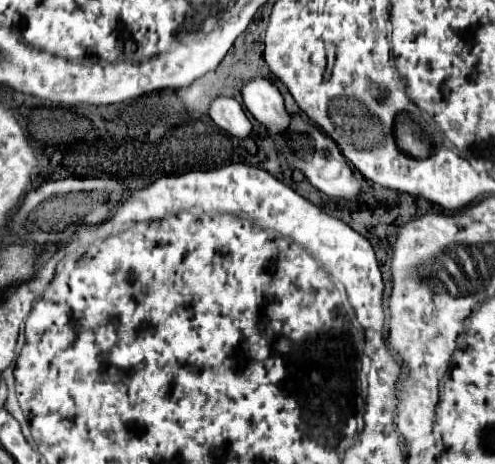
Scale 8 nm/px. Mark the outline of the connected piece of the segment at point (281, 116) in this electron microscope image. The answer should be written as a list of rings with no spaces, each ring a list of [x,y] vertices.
[[[251,78],[243,90],[243,104],[247,110],[267,126],[269,132],[283,132],[289,126],[289,114],[283,106],[283,96],[275,84],[271,84],[269,78]]]

